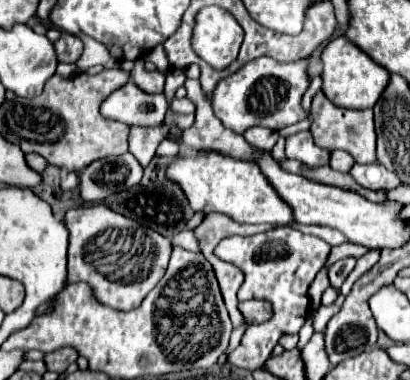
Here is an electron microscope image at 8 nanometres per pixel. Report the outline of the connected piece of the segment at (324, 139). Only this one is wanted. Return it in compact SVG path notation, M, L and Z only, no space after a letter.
M318 91L312 99L312 109L310 109L310 119L312 119L312 135L316 145L334 151L342 149L348 151L356 163L374 163L376 161L376 133L374 133L374 115L372 109L356 111L356 109L344 109L336 107L326 99L322 91Z

